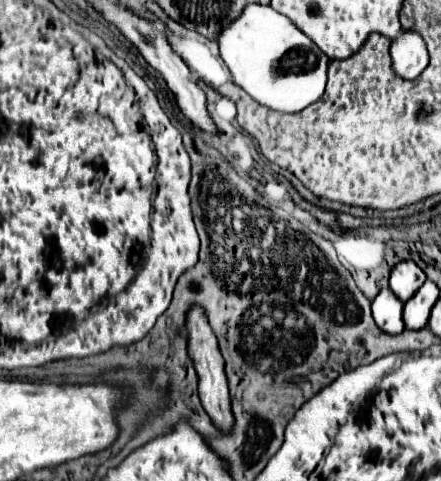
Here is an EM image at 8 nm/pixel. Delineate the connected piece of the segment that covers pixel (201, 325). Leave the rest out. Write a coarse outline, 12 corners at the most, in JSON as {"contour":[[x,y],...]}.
{"contour":[[204,308],[186,314],[202,406],[230,432],[228,380]]}

